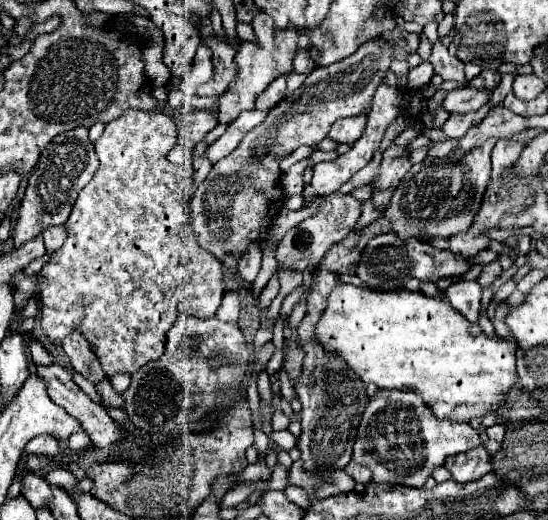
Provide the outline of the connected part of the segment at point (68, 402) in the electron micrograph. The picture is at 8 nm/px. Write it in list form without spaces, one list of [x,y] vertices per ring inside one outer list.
[[[37,366],[35,372],[37,372],[39,378],[45,380],[47,392],[49,392],[51,400],[53,400],[55,404],[59,404],[69,416],[73,416],[75,420],[79,420],[81,430],[89,434],[93,446],[105,448],[105,446],[109,446],[109,444],[113,444],[113,442],[117,442],[117,440],[123,438],[123,432],[121,432],[121,430],[117,428],[117,424],[109,418],[109,414],[107,414],[97,402],[93,402],[93,400],[73,382],[73,378],[71,378],[71,374],[69,374],[67,370],[63,370],[61,366]]]

